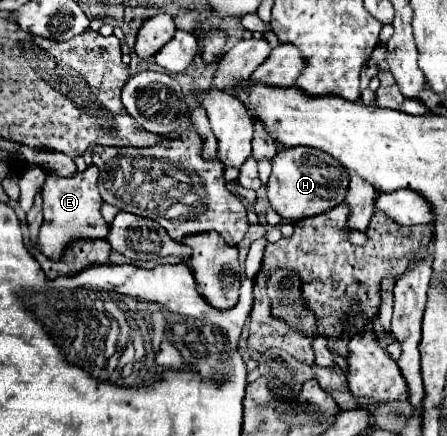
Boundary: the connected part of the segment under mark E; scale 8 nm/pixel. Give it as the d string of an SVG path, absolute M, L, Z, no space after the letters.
M89 165L85 171L77 171L73 177L59 177L55 173L49 173L43 185L43 227L39 231L37 245L47 257L61 257L65 245L69 241L85 237L85 239L99 239L105 237L109 225L101 217L101 195L97 189L97 177L99 169L95 165Z

